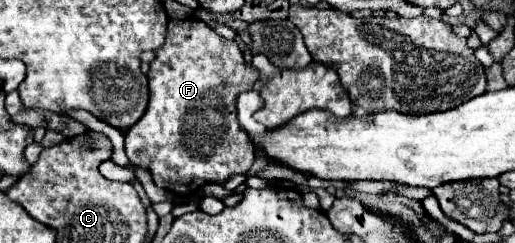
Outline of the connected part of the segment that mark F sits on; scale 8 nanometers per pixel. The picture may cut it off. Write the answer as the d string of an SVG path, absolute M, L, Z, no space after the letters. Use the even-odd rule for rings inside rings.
M171 19L167 25L165 43L155 51L155 59L151 61L147 77L151 91L149 105L141 121L125 131L125 151L133 165L147 167L151 171L157 187L169 189L177 195L193 195L205 183L225 183L231 175L245 173L253 165L255 149L249 141L249 135L237 121L237 95L253 89L253 83L257 81L257 69L245 63L235 41L217 35L199 19ZM215 101L219 103L217 109L209 105Z

